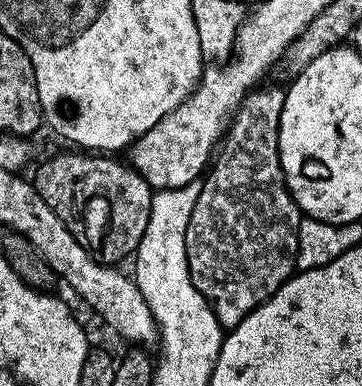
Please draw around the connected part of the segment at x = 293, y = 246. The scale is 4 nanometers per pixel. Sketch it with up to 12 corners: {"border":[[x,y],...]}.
{"border":[[283,89],[248,94],[185,229],[225,329],[297,271]]}

